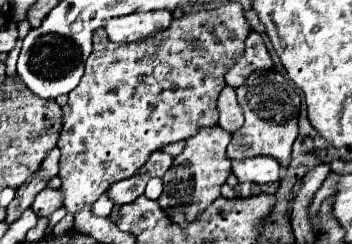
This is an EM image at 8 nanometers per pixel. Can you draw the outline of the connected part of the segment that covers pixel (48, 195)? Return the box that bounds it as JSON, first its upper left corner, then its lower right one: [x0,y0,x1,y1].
[31,189,63,217]

